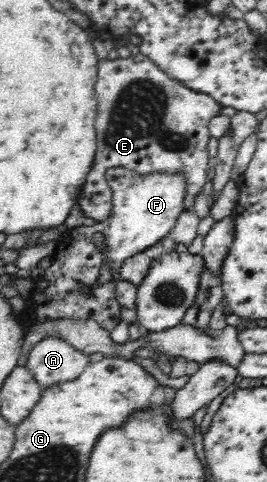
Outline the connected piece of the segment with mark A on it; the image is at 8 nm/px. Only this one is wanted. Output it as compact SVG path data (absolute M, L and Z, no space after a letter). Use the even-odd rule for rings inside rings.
M46 338L31 350L26 364L45 390L55 382L75 378L83 372L89 361L89 354L77 350L68 342Z

